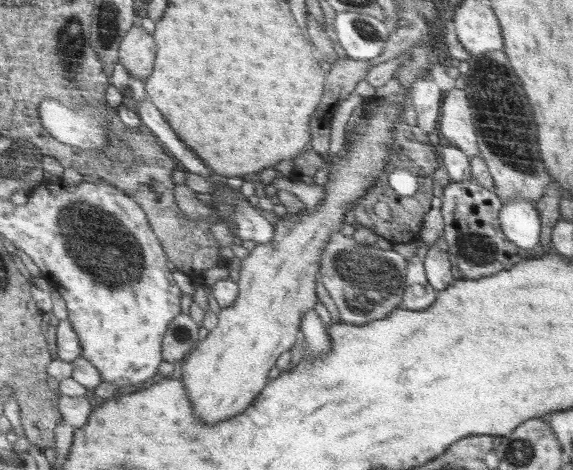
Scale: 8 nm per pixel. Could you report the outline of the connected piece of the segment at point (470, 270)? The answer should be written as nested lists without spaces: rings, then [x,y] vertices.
[[[474,178],[448,183],[442,192],[441,215],[444,219],[442,236],[448,244],[448,252],[462,274],[462,278],[478,280],[509,270],[520,261],[527,260],[530,254],[518,249],[508,241],[501,229],[499,212],[503,207],[494,190],[479,185]]]

